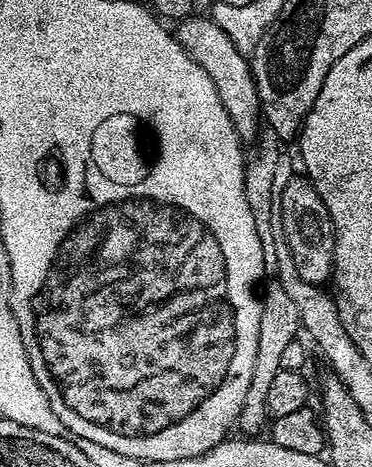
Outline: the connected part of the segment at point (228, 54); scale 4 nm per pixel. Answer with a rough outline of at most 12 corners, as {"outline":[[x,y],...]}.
{"outline":[[210,17],[178,24],[179,44],[221,97],[240,140],[261,130],[248,56]]}

